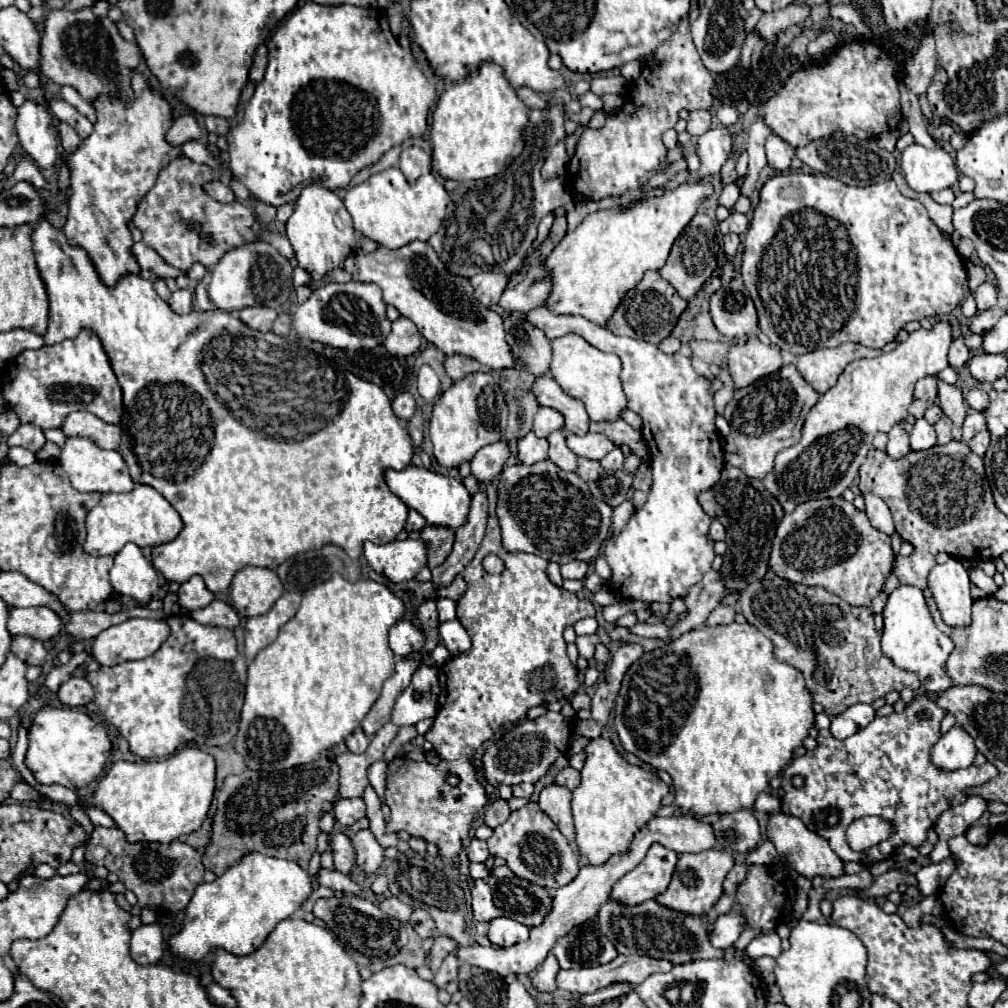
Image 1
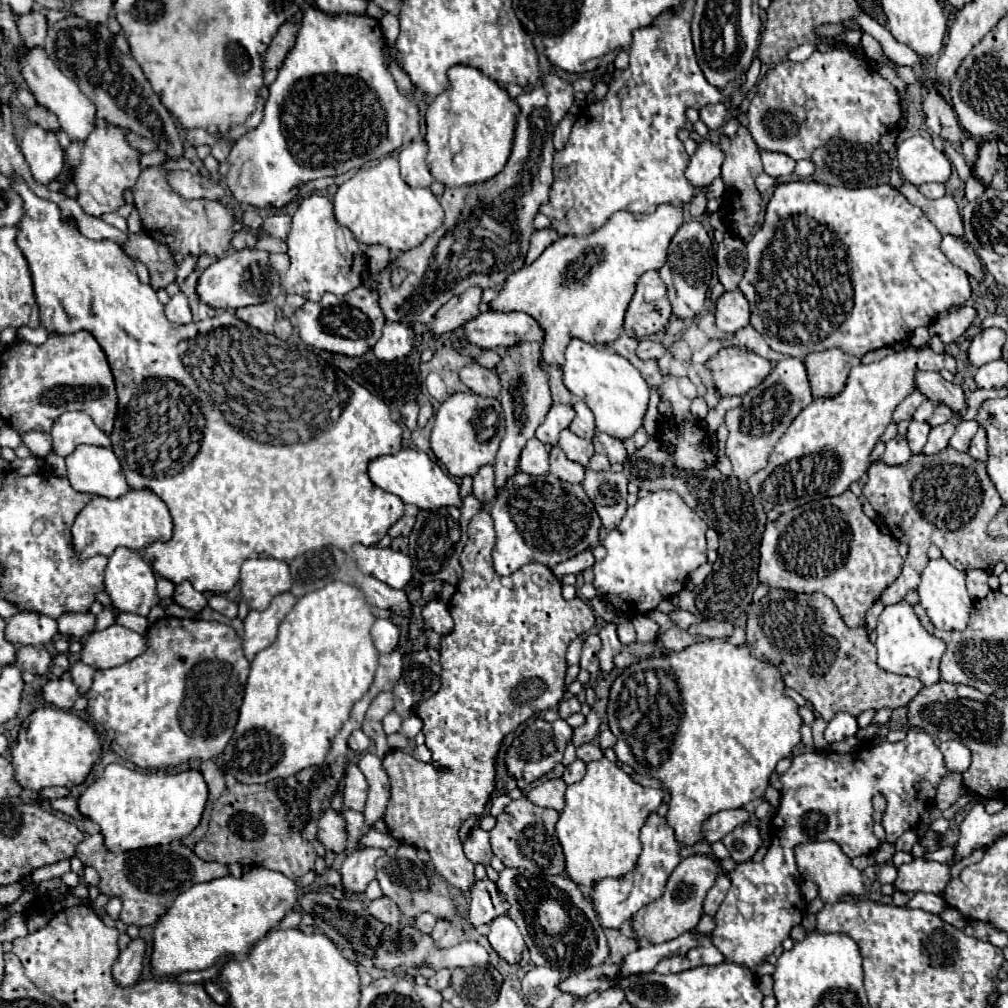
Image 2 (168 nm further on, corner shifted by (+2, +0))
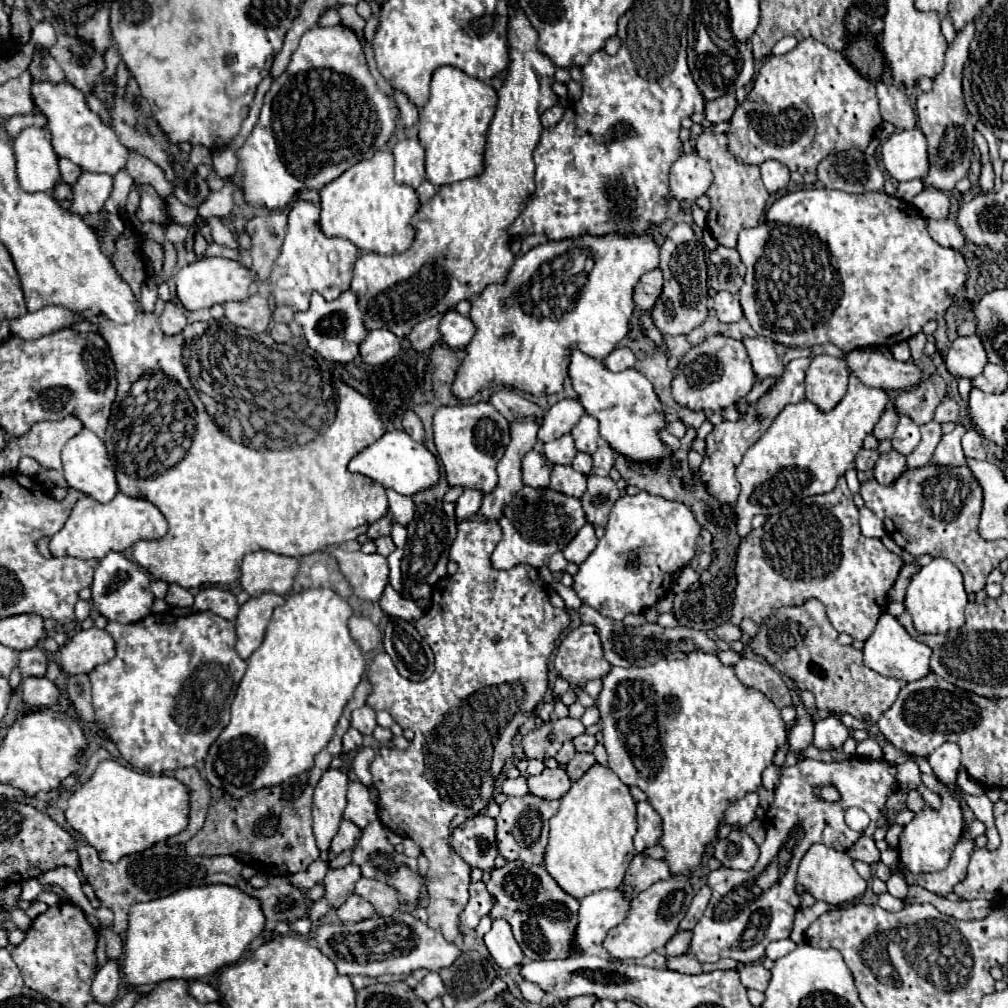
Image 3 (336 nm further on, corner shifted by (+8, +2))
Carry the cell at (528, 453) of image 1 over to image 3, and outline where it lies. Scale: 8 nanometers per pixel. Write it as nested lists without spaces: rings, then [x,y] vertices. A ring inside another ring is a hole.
[[[531,450],[523,458],[523,484],[531,488],[547,488],[551,470],[553,470],[553,464],[537,450]]]

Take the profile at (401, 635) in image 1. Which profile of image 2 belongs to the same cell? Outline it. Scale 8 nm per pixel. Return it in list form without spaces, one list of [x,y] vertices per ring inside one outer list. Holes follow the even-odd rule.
[[[377,618],[371,628],[371,636],[379,654],[389,654],[399,644],[399,628],[391,620]]]

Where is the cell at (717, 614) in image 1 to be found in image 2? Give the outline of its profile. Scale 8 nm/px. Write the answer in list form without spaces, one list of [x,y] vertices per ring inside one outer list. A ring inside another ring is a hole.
[[[703,620],[699,624],[693,624],[689,626],[687,630],[689,634],[701,634],[701,636],[707,636],[707,638],[723,638],[723,636],[731,636],[733,634],[733,624],[723,620]]]

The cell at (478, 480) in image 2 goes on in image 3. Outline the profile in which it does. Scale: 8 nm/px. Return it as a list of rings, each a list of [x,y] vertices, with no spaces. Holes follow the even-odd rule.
[[[465,490],[465,492],[459,496],[459,500],[455,502],[457,522],[463,522],[463,520],[469,520],[471,516],[475,516],[481,502],[483,502],[483,494],[481,494],[481,492]]]

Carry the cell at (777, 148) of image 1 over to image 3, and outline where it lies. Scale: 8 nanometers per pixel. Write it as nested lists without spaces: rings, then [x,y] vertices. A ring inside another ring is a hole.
[[[767,160],[767,162],[761,164],[761,178],[763,178],[765,188],[771,194],[777,194],[779,190],[783,190],[783,188],[787,188],[791,184],[789,168],[785,164],[775,162],[775,160]]]

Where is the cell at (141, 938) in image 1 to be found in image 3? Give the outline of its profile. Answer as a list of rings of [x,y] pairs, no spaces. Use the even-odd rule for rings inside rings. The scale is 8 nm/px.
[[[117,960],[107,962],[97,976],[93,978],[93,986],[91,986],[91,996],[93,1002],[101,1004],[101,1006],[109,1006],[113,1004],[113,1000],[117,998],[117,988],[119,988],[121,976],[119,976],[119,966]]]

